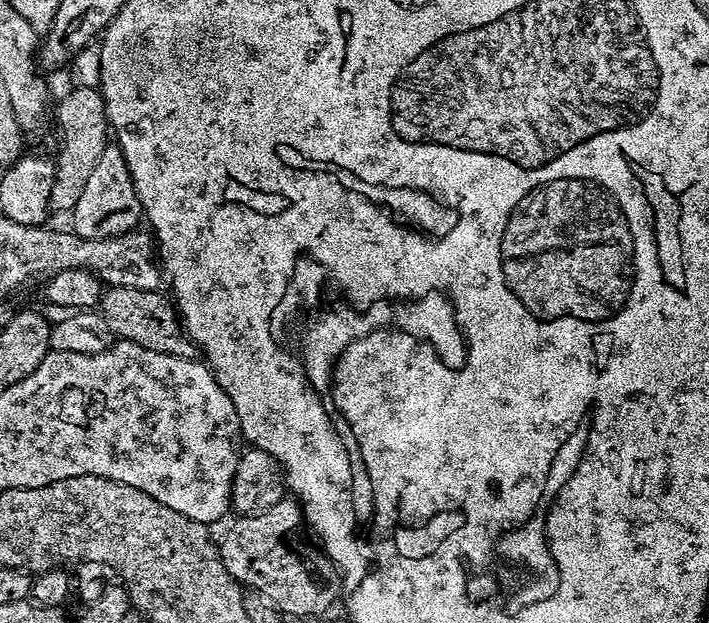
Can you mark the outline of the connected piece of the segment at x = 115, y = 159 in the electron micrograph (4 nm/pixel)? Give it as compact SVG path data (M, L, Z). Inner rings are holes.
M109 146L98 158L98 166L90 173L86 186L82 189L82 198L73 206L70 213L71 227L77 236L87 240L105 240L111 236L121 236L124 232L133 231L142 220L140 199L132 181L126 158L119 147Z

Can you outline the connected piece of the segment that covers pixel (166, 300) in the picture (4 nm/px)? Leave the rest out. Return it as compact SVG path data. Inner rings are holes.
M109 287L101 297L100 313L107 328L119 339L145 346L158 353L172 353L176 357L191 359L196 352L195 344L180 329L178 312L171 297L163 291L134 290L133 287Z

